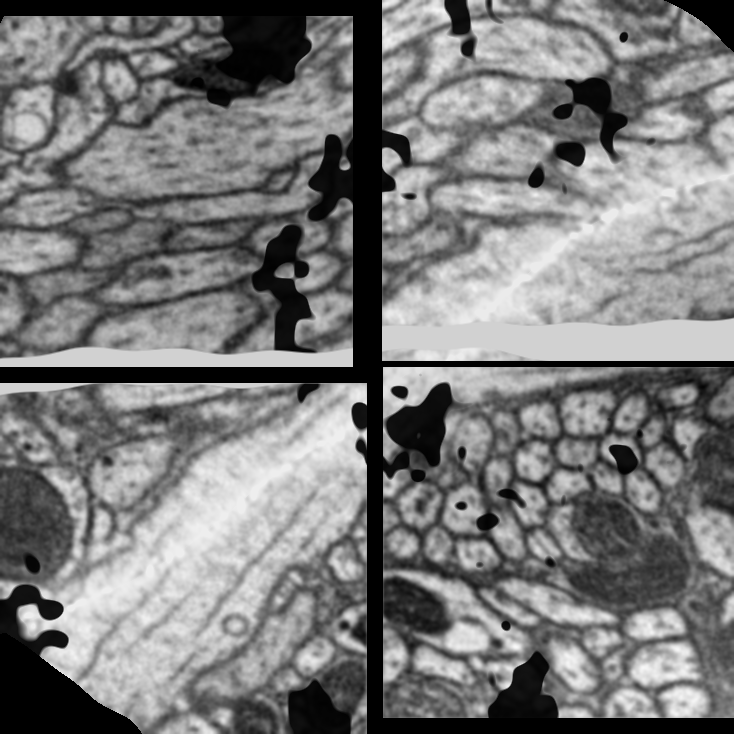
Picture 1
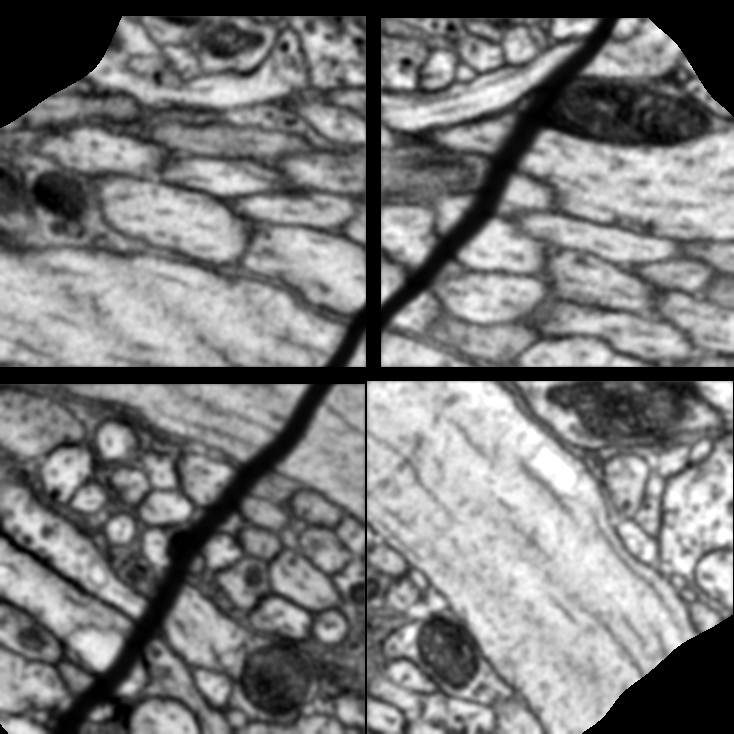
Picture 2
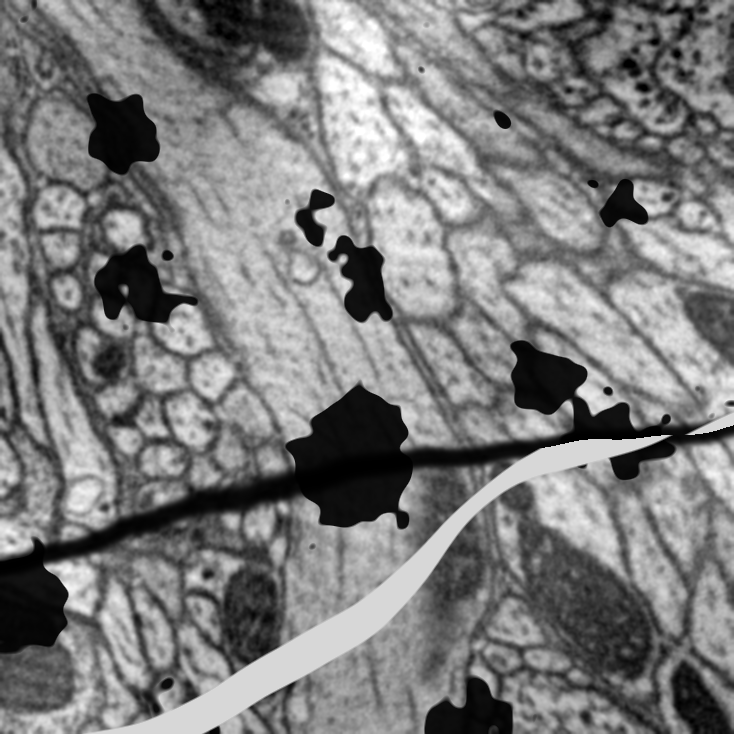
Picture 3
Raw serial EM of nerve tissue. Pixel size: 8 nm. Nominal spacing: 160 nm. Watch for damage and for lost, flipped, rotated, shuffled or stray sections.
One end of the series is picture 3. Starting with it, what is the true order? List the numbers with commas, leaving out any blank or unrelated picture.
3, 2, 1

